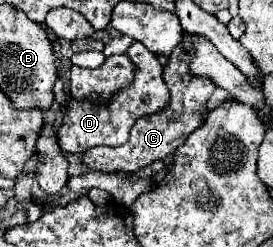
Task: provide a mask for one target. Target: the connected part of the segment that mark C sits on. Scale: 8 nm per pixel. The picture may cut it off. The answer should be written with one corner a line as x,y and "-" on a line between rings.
185,33
181,45
175,47
175,51
169,57
169,65
163,71
163,79
171,91
171,105
155,115
139,119
133,125
131,137
125,145
121,145
121,147
97,146
93,149
87,149
87,153
83,153
83,163
91,171
111,169
111,171
135,173
135,171
147,167
149,163
153,163
157,159
165,159
167,155
171,155
179,145
183,145
187,135
203,123
201,115
205,111
205,103
209,101
215,85
203,77
193,77
189,73
189,57
191,57
191,37

